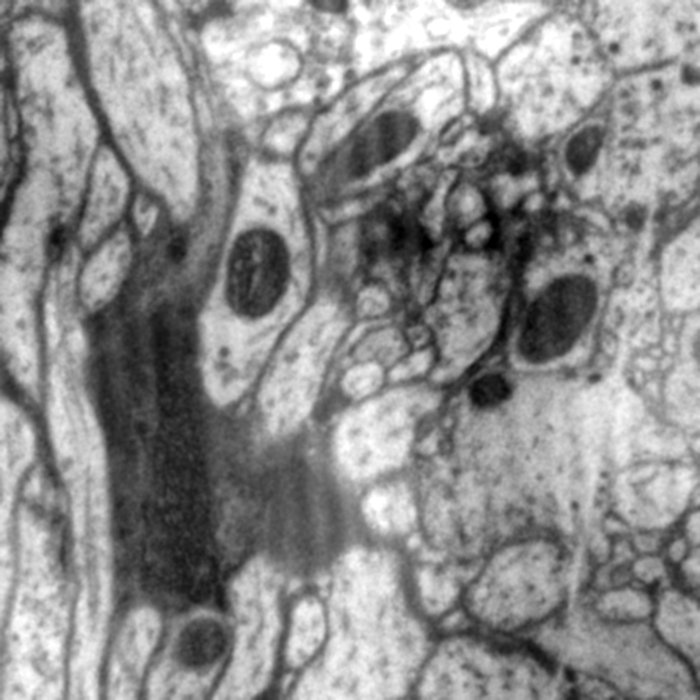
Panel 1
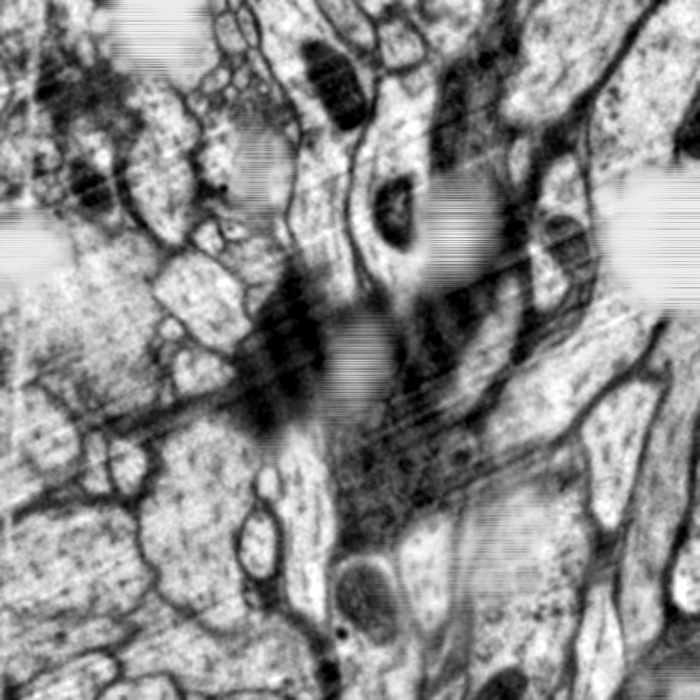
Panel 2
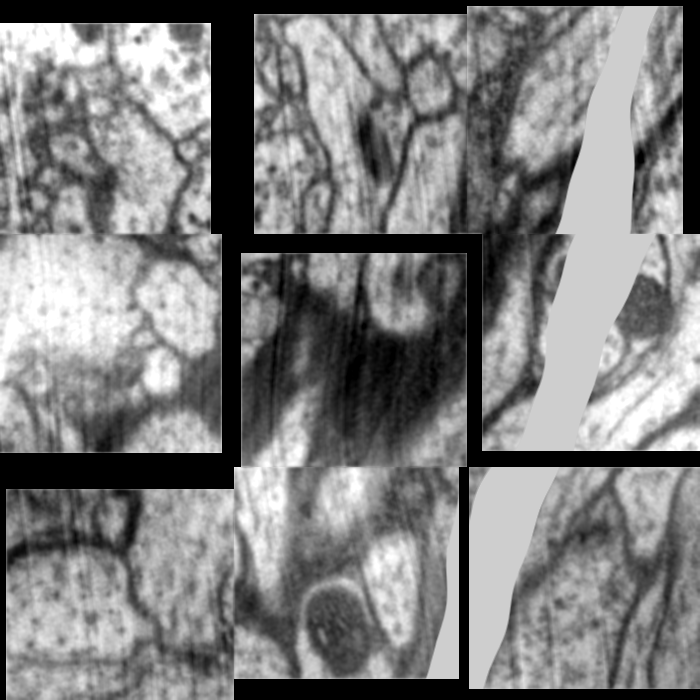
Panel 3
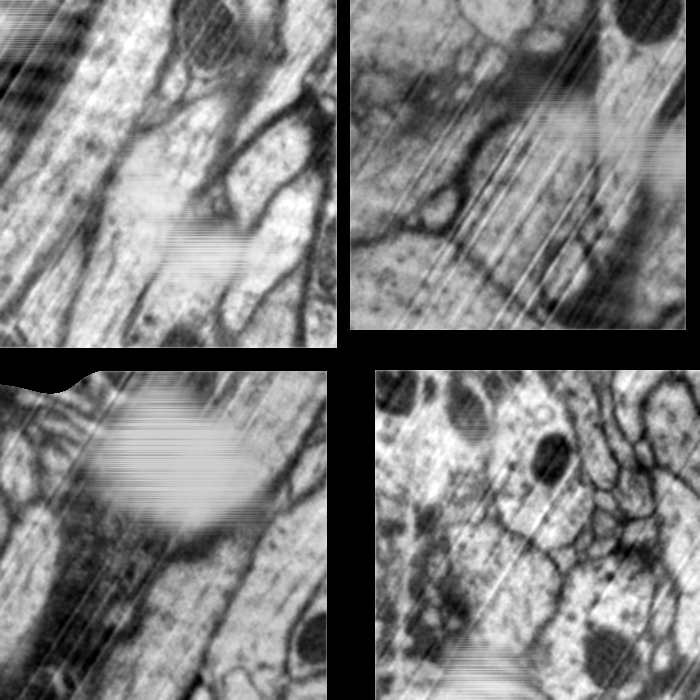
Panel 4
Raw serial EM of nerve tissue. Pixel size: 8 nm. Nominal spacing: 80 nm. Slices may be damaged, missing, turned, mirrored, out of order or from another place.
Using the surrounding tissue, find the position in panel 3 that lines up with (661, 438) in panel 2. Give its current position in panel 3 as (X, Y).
(689, 505)

